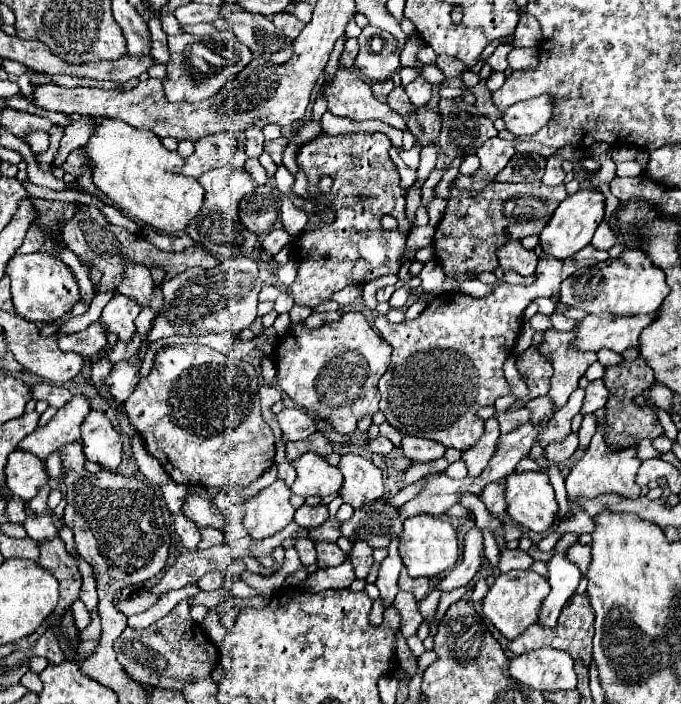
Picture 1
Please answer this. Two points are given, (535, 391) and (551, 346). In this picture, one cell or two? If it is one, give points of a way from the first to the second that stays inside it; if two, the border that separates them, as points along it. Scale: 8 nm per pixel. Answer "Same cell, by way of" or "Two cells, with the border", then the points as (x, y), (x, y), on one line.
Two cells, with the border (543, 332), (543, 341), (539, 344), (538, 351), (540, 355), (550, 360), (553, 369), (547, 396)

